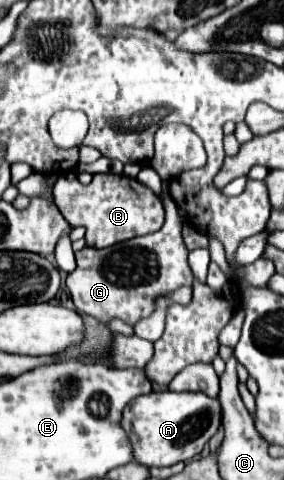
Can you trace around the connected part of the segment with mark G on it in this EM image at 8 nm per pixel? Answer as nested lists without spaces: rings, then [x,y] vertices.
[[[165,189],[161,191],[161,201],[167,217],[165,225],[157,233],[135,237],[107,249],[83,247],[75,253],[77,269],[67,275],[65,285],[79,313],[91,315],[105,325],[111,319],[121,319],[127,325],[135,325],[141,317],[151,315],[157,295],[193,283],[193,273],[187,263],[187,249],[181,237],[183,219],[179,217],[177,205]]]

